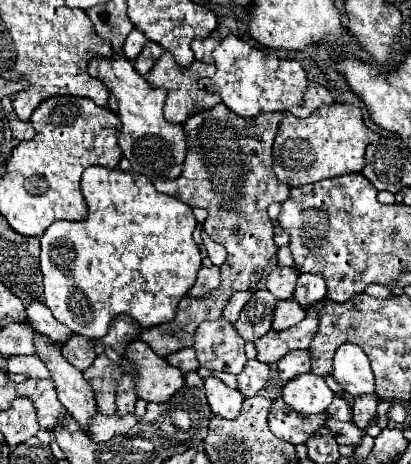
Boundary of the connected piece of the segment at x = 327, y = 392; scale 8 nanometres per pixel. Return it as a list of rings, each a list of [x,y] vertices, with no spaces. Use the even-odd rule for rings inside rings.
[[[311,372],[301,374],[283,386],[283,400],[303,416],[323,414],[333,396],[335,392],[327,386],[327,382]]]

